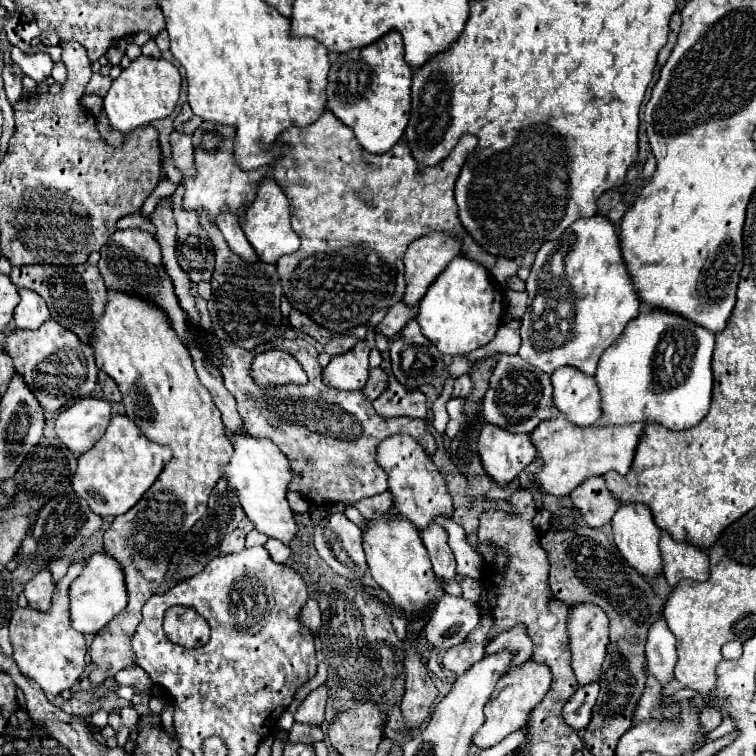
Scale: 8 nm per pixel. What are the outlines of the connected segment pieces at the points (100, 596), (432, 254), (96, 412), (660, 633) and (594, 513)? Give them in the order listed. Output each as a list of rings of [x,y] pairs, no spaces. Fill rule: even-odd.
[[[94,551],[86,561],[82,573],[70,583],[70,623],[80,633],[98,633],[112,617],[116,617],[128,603],[124,571],[120,563],[104,551]]]
[[[430,233],[428,237],[412,241],[404,255],[406,291],[402,301],[408,307],[414,307],[458,253],[460,241],[456,241],[456,237],[448,237],[446,233]]]
[[[86,397],[58,415],[54,431],[64,447],[68,447],[76,455],[82,455],[90,451],[104,435],[110,419],[112,417],[108,401]]]
[[[664,619],[658,621],[648,633],[646,659],[648,659],[646,663],[648,671],[652,671],[652,677],[658,679],[658,683],[664,689],[674,679],[674,665],[678,661],[676,639]]]
[[[594,477],[584,481],[584,485],[578,485],[570,493],[570,499],[586,525],[606,525],[618,509],[618,501],[606,489],[602,477]]]

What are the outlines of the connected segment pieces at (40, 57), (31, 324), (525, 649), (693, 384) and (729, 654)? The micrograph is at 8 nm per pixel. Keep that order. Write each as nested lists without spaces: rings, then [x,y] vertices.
[[[14,47],[10,55],[12,55],[12,61],[20,65],[22,73],[30,75],[34,81],[40,83],[40,81],[46,81],[46,79],[50,77],[50,71],[52,71],[54,61],[50,59],[48,53],[38,51],[38,53],[34,53],[34,55],[26,55],[26,53],[22,53],[18,47]]]
[[[20,289],[20,303],[14,309],[16,327],[34,331],[48,319],[50,319],[50,311],[44,299],[30,289]]]
[[[516,625],[516,629],[504,631],[500,633],[488,647],[486,647],[486,655],[494,655],[500,651],[510,651],[512,661],[510,661],[510,669],[526,663],[532,655],[532,641],[530,637],[524,633],[524,625]]]
[[[650,311],[640,313],[640,317],[628,323],[624,333],[602,353],[598,361],[594,377],[600,391],[602,417],[594,423],[594,427],[628,425],[640,421],[640,423],[658,423],[668,431],[692,429],[706,417],[710,409],[712,353],[714,353],[712,333],[706,333],[706,329],[692,325],[692,321],[672,317],[672,313],[650,313]]]
[[[732,640],[722,647],[724,659],[738,659],[742,656],[742,643],[738,640]]]

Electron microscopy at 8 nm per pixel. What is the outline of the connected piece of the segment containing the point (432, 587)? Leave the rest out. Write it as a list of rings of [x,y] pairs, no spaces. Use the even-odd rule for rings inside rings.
[[[364,517],[362,547],[366,553],[366,565],[374,581],[384,591],[388,591],[392,601],[402,607],[404,613],[430,613],[432,605],[444,595],[444,589],[432,571],[428,551],[420,539],[420,531],[406,517]]]

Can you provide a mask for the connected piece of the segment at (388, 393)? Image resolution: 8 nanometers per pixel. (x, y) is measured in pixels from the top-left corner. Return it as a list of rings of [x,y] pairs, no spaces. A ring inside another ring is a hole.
[[[384,357],[380,363],[382,371],[388,373],[388,389],[374,401],[374,409],[380,417],[426,417],[426,397],[418,389],[404,389],[392,373],[390,361]]]

